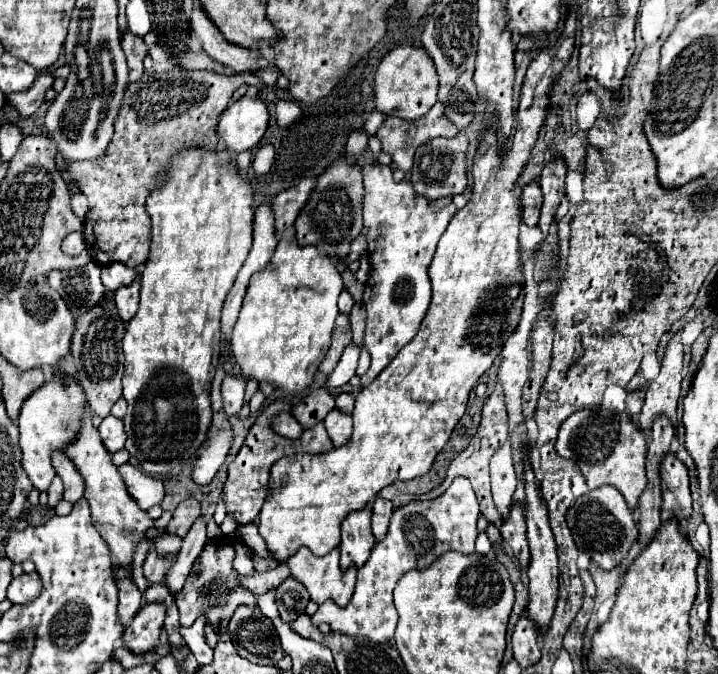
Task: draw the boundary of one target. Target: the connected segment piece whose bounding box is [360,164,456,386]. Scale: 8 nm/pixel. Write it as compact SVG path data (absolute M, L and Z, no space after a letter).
M366 164L364 178L364 234L368 242L368 260L372 274L364 288L366 332L364 348L370 352L372 364L360 378L368 386L380 370L416 336L422 318L430 306L432 288L428 266L432 262L436 244L444 234L448 222L456 214L456 206L448 204L440 210L430 208L428 198L420 198L408 180L396 182L390 166Z

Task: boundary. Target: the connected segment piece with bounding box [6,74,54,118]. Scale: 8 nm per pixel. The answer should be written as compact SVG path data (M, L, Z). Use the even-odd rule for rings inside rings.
M40 74L40 76L36 76L36 82L28 90L24 90L20 94L8 94L6 102L22 118L30 118L40 108L40 104L44 102L44 92L48 88L52 88L52 82L54 82L52 74Z

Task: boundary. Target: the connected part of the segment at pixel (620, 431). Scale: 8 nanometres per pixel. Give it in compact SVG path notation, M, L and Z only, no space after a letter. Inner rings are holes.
M584 408L574 412L572 416L568 416L568 420L562 422L560 430L558 430L558 438L556 438L556 452L562 454L562 458L574 460L578 464L578 468L582 470L588 488L600 488L604 484L610 484L614 488L618 488L626 500L626 504L630 508L636 508L640 494L646 488L646 470L644 470L644 462L646 462L646 436L642 434L642 430L632 422L632 418L624 412L610 412L604 408Z

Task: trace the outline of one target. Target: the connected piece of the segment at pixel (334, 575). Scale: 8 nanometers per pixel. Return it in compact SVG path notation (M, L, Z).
M300 548L286 564L292 570L292 576L306 586L312 602L324 604L326 600L334 600L338 606L346 606L354 594L356 568L342 570L338 560L338 548L322 558L312 556L308 548Z

